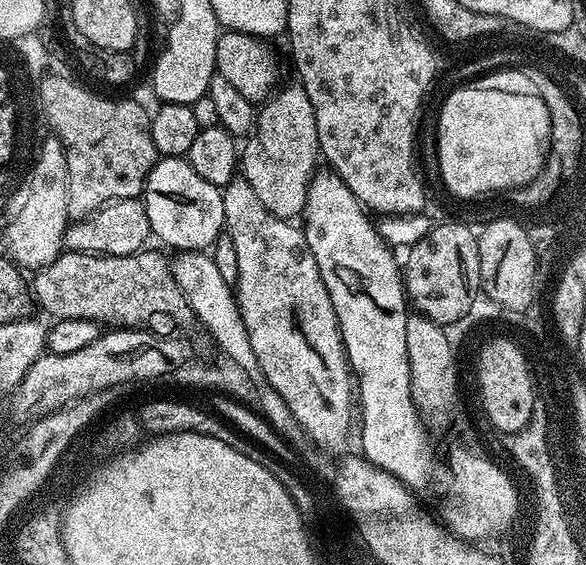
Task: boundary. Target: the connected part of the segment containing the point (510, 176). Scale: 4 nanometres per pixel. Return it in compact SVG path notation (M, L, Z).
M455 90L446 95L439 107L439 128L436 152L440 155L440 176L456 198L465 198L470 192L484 192L488 188L504 188L504 184L521 184L537 179L549 151L548 111L538 106L538 96L534 94L460 94Z

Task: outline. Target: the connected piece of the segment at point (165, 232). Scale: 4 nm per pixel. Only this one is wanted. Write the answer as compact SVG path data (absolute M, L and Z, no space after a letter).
M165 156L157 159L156 165L144 180L142 203L149 219L151 235L164 244L169 244L172 250L199 249L208 250L213 247L216 239L224 232L224 211L222 210L223 191L216 188L187 159L178 156Z

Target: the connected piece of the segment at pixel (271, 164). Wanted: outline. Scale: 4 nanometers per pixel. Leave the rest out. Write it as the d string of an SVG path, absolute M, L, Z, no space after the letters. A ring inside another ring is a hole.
M293 82L281 92L273 91L259 105L255 125L239 153L238 168L243 180L250 182L254 194L258 194L262 206L266 206L270 214L292 220L299 217L306 206L308 187L317 171L319 156L316 111L310 106L303 84Z

